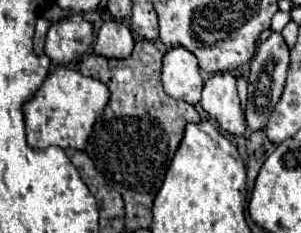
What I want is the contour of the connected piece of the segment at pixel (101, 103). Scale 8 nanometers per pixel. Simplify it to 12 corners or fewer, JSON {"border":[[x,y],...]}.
{"border":[[56,67],[24,103],[34,149],[84,149],[108,87]]}

